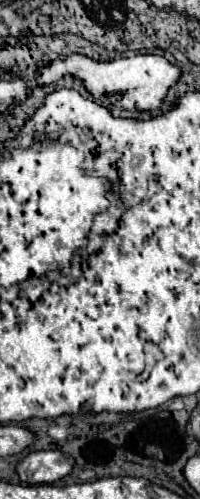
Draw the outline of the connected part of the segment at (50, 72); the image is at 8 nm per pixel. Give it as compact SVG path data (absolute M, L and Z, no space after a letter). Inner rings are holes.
M74 54L74 56L64 56L60 60L50 62L50 66L42 68L40 84L44 82L54 82L62 78L64 74L72 74L82 80L82 84L90 90L92 96L104 96L106 92L120 92L122 100L118 106L126 110L156 110L160 108L160 98L166 96L168 88L178 82L180 70L172 66L166 58L154 56L154 54L144 54L144 56L130 56L130 58L118 58L112 62L94 62L86 56Z

